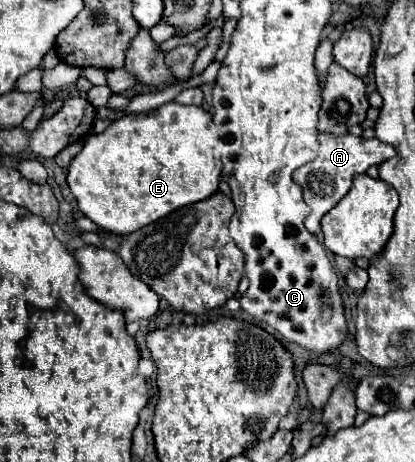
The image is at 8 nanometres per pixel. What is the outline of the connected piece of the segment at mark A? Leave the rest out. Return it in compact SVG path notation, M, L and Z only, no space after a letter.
M319 134L319 152L317 152L317 158L311 160L309 164L297 168L293 172L293 182L301 186L303 190L303 200L305 204L311 208L311 214L307 216L305 220L305 228L311 232L311 234L317 234L321 228L319 228L319 222L321 218L349 192L351 188L351 180L357 174L365 174L365 170L373 164L381 164L385 162L387 158L391 158L393 154L393 146L389 144L383 144L383 142L377 142L377 138L373 140L365 140L365 138L357 138L357 136L351 136L351 134L343 134L343 136L335 136L335 134Z

